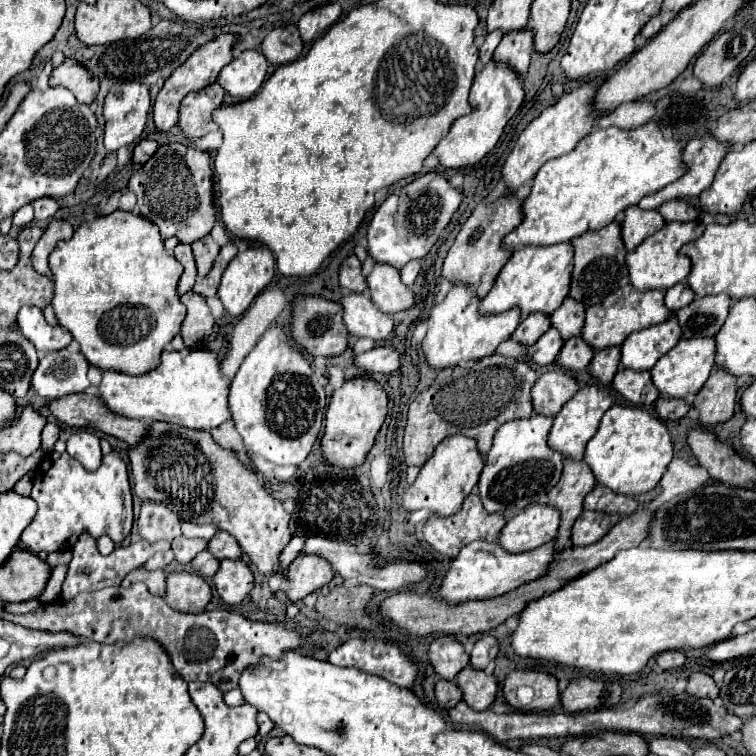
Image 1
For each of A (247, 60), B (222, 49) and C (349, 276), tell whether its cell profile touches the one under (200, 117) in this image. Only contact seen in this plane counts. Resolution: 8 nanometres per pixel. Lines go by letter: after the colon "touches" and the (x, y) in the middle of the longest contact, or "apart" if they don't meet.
A: touches (221, 87)
B: touches (191, 92)
C: apart

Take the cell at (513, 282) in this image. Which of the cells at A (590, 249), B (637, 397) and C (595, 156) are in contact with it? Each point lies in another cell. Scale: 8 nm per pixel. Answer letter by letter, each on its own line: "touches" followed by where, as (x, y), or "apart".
A: touches (572, 267)
B: apart
C: touches (540, 245)

